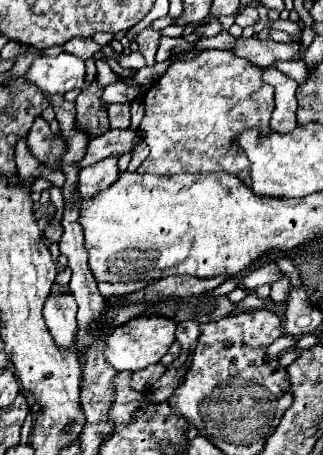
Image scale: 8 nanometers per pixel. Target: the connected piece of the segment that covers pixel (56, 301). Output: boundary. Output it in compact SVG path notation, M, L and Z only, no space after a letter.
M49 294L43 316L55 344L63 350L71 350L77 334L77 304L69 294Z

